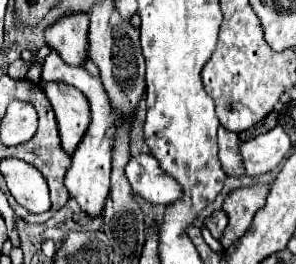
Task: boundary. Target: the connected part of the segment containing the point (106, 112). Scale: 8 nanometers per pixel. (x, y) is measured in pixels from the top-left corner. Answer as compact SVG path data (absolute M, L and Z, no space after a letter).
M51 49L51 53L45 59L45 65L43 65L41 79L43 77L59 77L59 81L77 87L87 97L87 101L89 101L91 123L89 123L89 127L87 127L81 143L77 145L77 149L71 155L71 167L67 169L67 175L65 175L65 187L69 189L71 197L77 199L77 203L79 203L79 207L83 211L87 211L91 217L101 215L103 207L105 207L105 199L109 195L111 153L113 153L113 141L115 141L113 137L117 135L117 127L125 119L121 117L121 113L117 109L113 109L109 105L109 97L107 97L107 91L103 87L101 75L99 75L99 67L91 59L85 59L83 65L73 67L73 65L67 65L55 49Z

